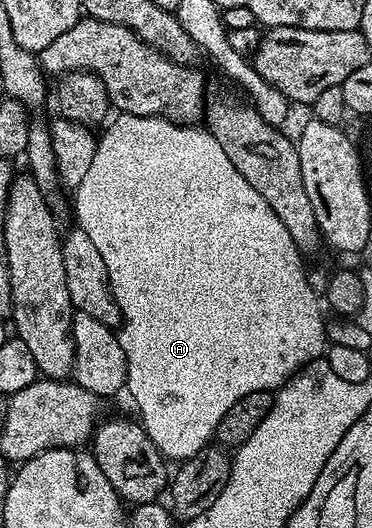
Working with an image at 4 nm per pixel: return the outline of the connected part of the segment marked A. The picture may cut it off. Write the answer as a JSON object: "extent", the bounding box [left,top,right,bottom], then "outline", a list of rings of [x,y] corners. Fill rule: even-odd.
{"extent":[74,114,326,462],"outline":[[[120,114],[115,118],[116,121],[113,119],[103,129],[104,136],[102,132],[97,139],[90,170],[86,170],[86,178],[82,178],[82,182],[74,189],[75,223],[86,230],[86,234],[90,234],[90,242],[94,242],[98,254],[102,254],[102,262],[108,271],[108,286],[120,308],[118,335],[122,354],[126,354],[126,392],[127,395],[132,395],[132,400],[140,411],[139,423],[143,424],[145,434],[165,458],[183,462],[209,447],[210,441],[215,437],[218,422],[222,422],[226,410],[230,410],[234,402],[246,398],[246,394],[279,389],[280,385],[296,375],[304,365],[325,355],[326,316],[320,313],[321,297],[317,289],[316,292],[312,289],[312,284],[304,273],[305,257],[294,238],[290,238],[290,230],[286,230],[278,214],[274,214],[274,210],[266,206],[266,198],[262,198],[262,194],[258,194],[258,190],[254,190],[254,186],[250,186],[250,182],[246,182],[246,178],[238,174],[238,170],[234,170],[234,162],[226,158],[222,146],[218,146],[218,138],[210,135],[207,127],[175,124],[157,116]]]}

